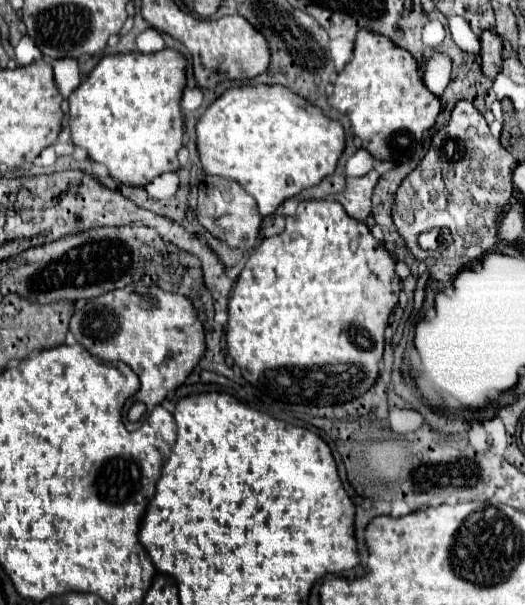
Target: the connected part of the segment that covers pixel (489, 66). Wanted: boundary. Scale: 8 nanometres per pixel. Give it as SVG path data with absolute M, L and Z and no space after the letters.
M484 31L480 37L480 67L482 73L490 79L494 79L494 75L500 71L502 65L500 51L502 51L502 37L494 35L492 31Z

